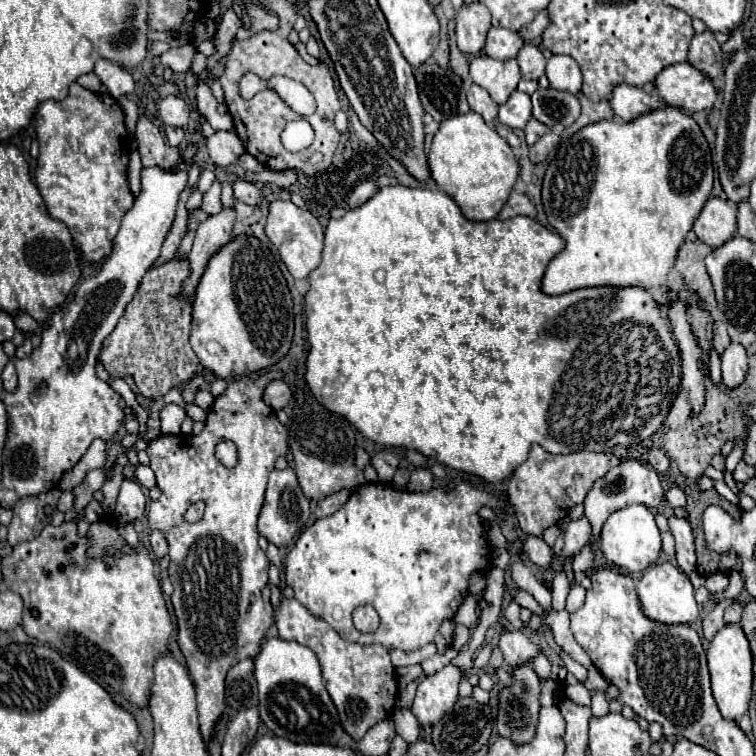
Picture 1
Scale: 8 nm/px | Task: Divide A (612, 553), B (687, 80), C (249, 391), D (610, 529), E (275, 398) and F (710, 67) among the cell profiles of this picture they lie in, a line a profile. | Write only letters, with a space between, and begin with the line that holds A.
A D
B
C
E
F

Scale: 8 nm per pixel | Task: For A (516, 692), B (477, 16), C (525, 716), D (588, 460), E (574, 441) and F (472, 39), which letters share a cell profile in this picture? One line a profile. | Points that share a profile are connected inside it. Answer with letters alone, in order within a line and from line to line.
A C
B F
D
E

